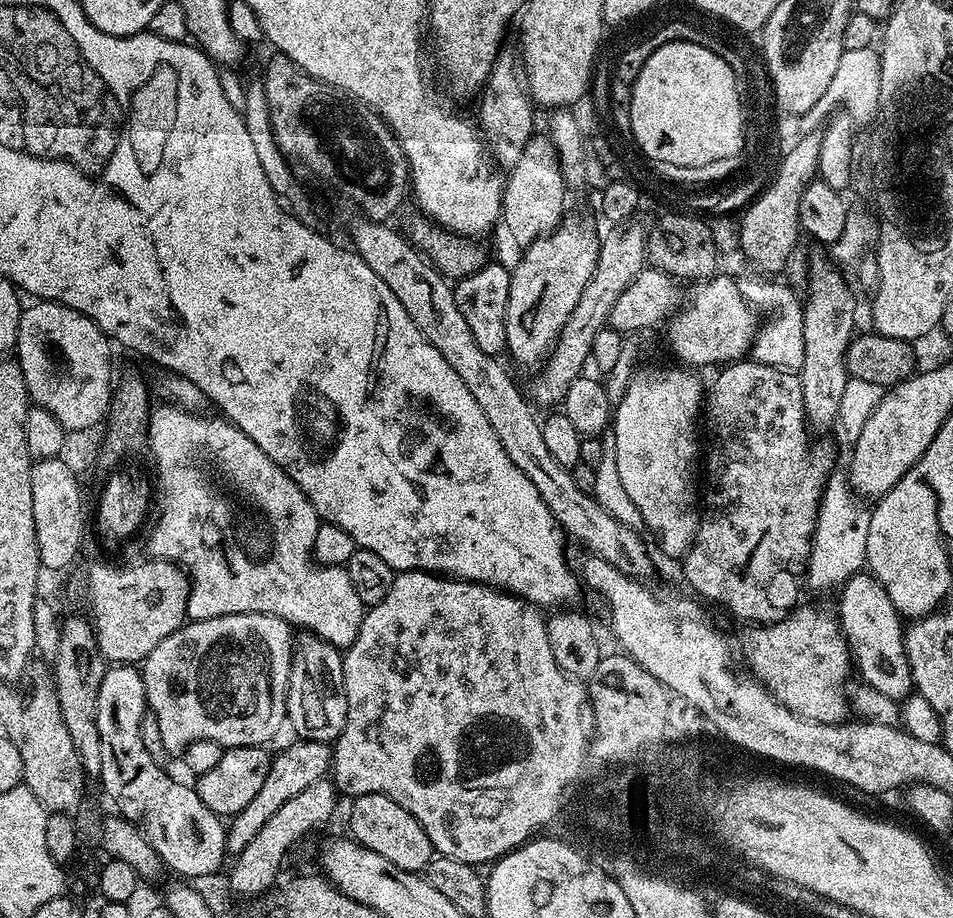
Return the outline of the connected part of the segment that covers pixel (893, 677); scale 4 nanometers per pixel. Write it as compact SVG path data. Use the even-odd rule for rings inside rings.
M867 571L850 576L839 589L840 612L838 619L848 646L852 650L855 671L860 671L859 679L874 686L874 690L886 694L886 698L903 702L913 695L912 671L904 649L905 625L900 612L890 602L890 594Z

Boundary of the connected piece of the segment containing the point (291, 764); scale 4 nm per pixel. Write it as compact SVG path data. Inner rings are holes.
M296 738L293 741L293 744L286 745L280 753L277 751L273 755L270 771L262 781L258 794L246 805L246 810L242 810L237 816L231 817L226 828L226 848L229 853L237 854L244 850L254 840L258 830L261 830L262 826L290 798L297 797L305 790L306 786L311 786L314 782L325 779L329 775L332 767L333 745L331 743L303 738Z

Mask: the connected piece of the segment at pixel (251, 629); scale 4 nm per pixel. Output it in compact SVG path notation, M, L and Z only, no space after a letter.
M226 614L181 624L174 634L162 638L142 662L144 689L150 715L158 720L159 733L169 754L182 754L190 742L218 742L226 750L242 746L264 746L285 719L284 703L292 665L294 628L288 621L262 614Z

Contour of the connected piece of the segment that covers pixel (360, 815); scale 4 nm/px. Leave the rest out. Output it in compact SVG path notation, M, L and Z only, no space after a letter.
M366 794L355 797L351 801L352 809L348 812L348 828L351 839L364 848L374 850L374 854L382 854L389 862L394 862L407 872L423 873L434 859L434 849L430 838L426 838L426 830L414 817L402 810L398 802L386 798L382 794Z

